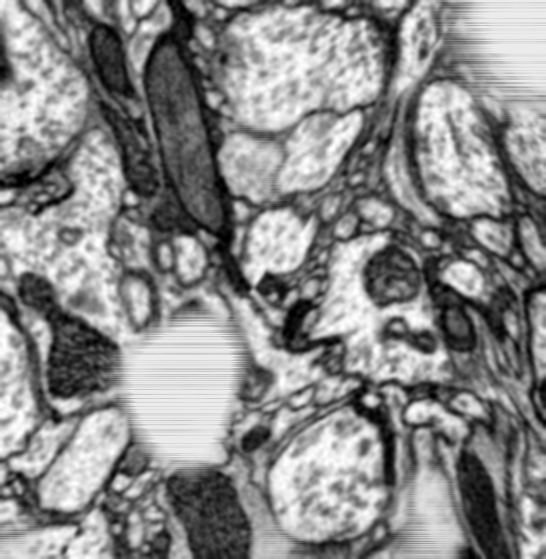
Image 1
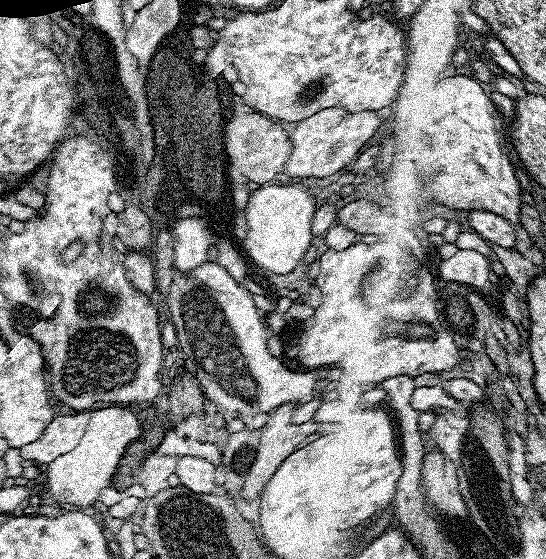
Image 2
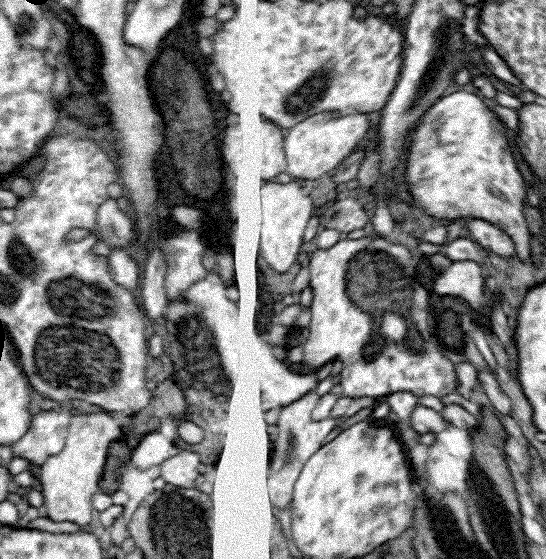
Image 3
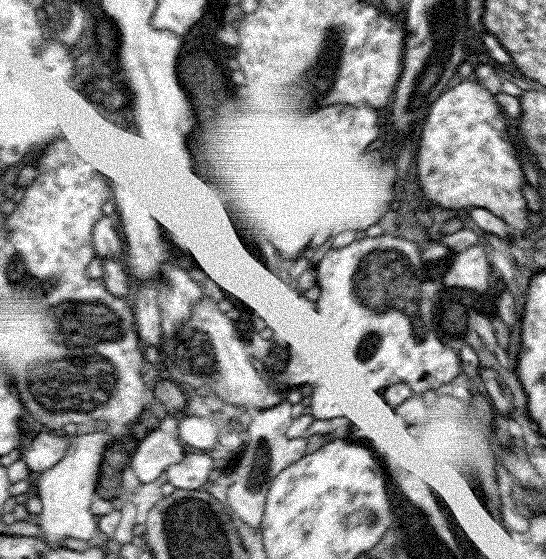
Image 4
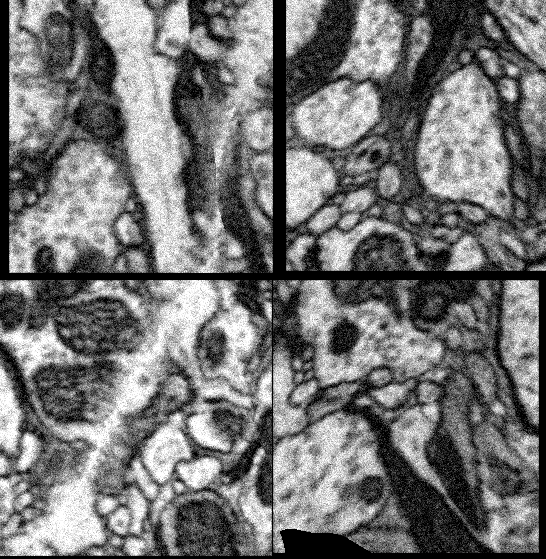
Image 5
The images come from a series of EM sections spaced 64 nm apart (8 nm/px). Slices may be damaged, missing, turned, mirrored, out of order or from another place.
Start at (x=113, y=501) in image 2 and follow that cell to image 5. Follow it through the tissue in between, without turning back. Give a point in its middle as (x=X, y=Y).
(x=108, y=505)

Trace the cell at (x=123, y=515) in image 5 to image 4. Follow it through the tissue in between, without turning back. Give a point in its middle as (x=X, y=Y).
(x=109, y=523)

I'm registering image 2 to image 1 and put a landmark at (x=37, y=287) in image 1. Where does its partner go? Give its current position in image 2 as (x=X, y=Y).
(x=35, y=317)

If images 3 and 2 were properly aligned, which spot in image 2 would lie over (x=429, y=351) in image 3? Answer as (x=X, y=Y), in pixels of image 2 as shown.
(x=434, y=336)

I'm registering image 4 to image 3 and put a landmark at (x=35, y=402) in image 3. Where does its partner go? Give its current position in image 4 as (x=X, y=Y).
(x=31, y=421)

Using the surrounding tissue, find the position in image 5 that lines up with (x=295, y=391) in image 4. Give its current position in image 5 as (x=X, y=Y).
(x=298, y=348)

